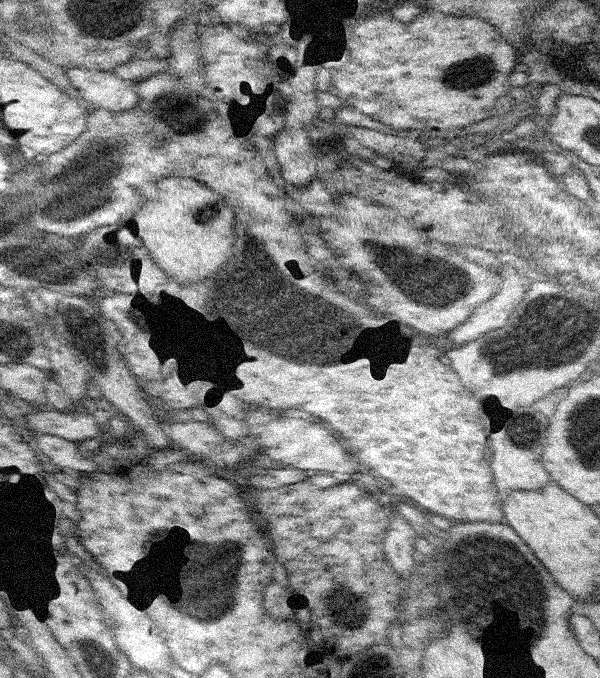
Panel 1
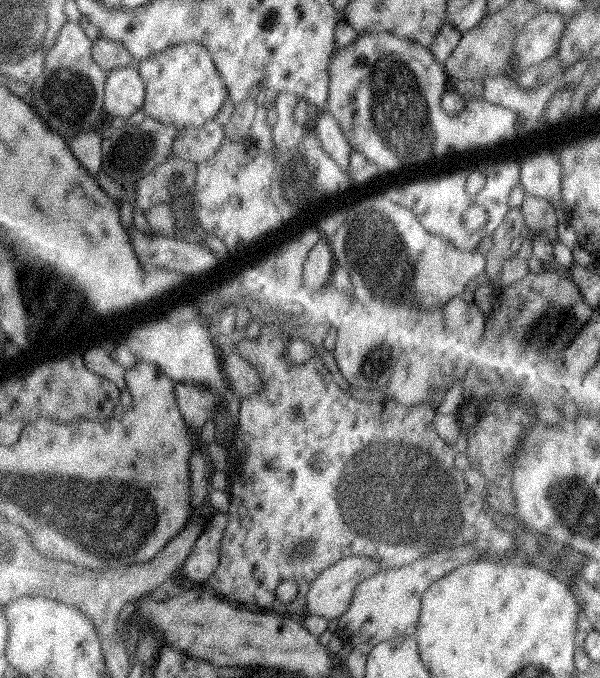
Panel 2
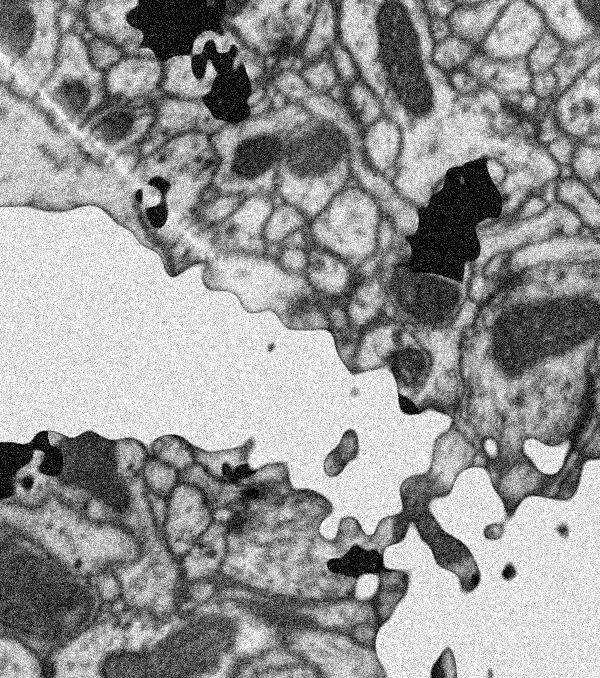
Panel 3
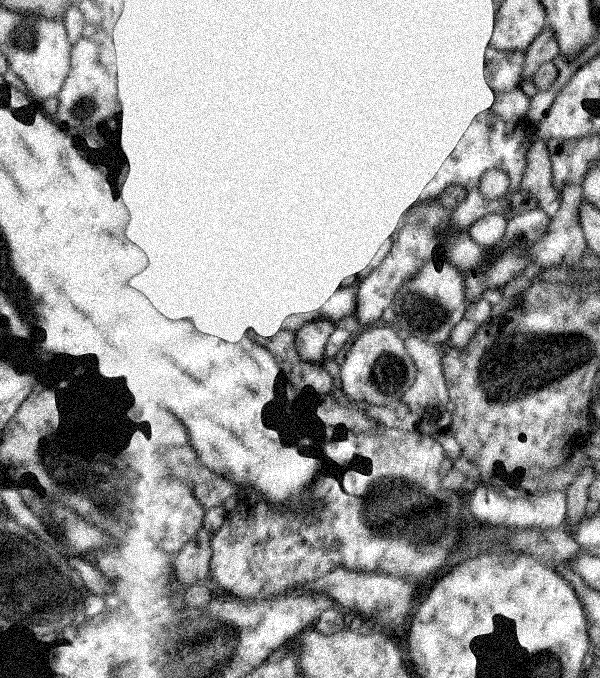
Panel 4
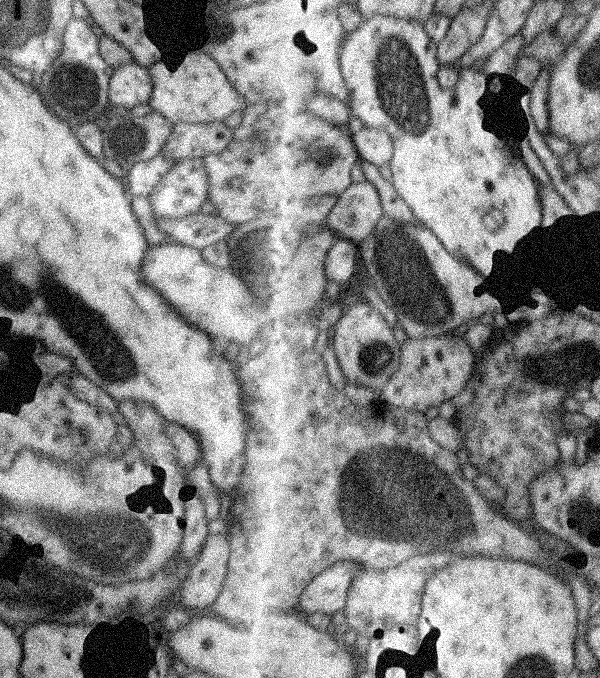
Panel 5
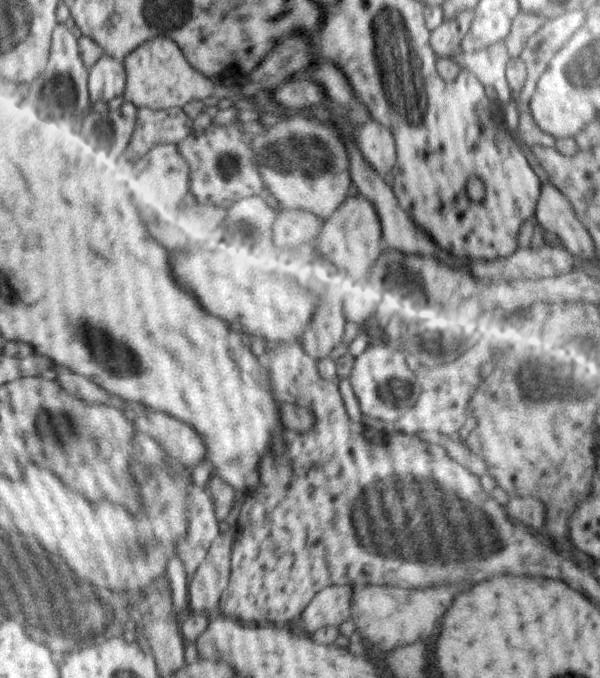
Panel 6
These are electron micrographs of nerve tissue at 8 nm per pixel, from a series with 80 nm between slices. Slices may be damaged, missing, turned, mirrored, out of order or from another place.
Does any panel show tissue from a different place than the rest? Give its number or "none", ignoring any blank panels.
1

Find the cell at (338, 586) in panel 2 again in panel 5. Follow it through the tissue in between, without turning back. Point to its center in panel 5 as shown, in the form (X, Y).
(328, 593)

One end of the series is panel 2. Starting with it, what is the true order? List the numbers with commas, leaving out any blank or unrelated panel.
2, 5, 6, 3, 4

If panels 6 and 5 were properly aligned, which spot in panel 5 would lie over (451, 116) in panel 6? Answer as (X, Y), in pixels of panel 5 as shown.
(456, 123)

